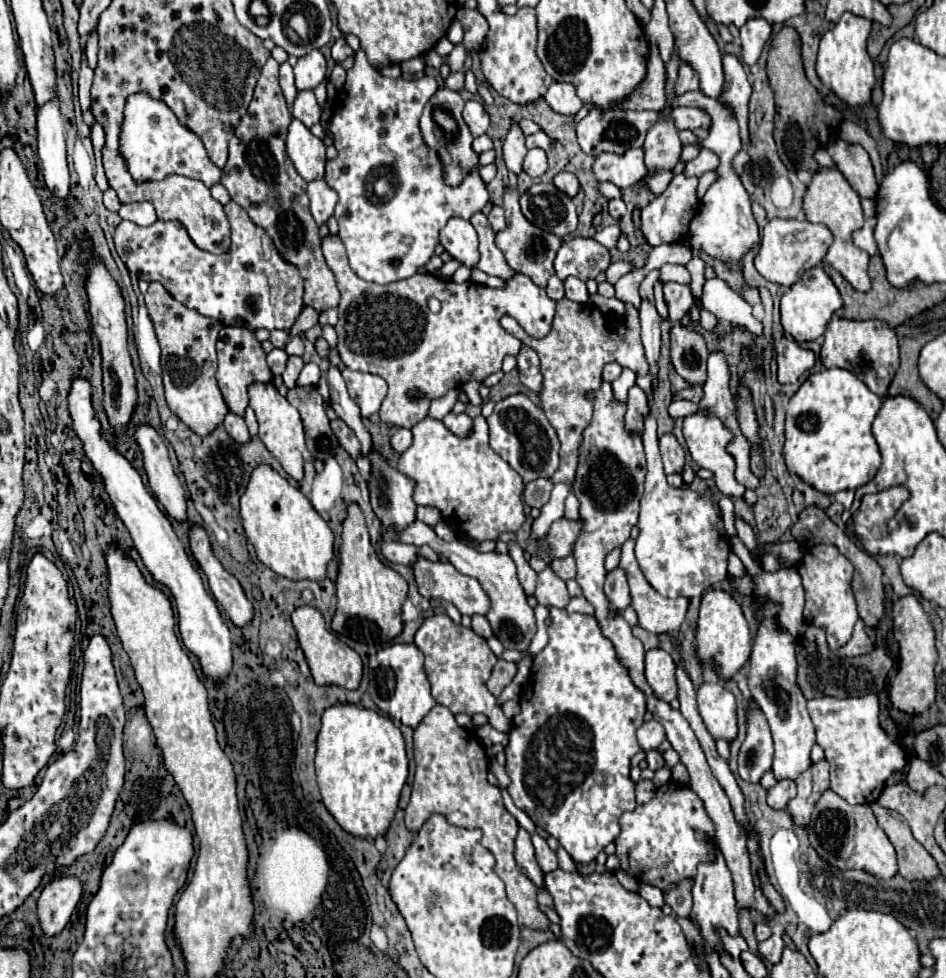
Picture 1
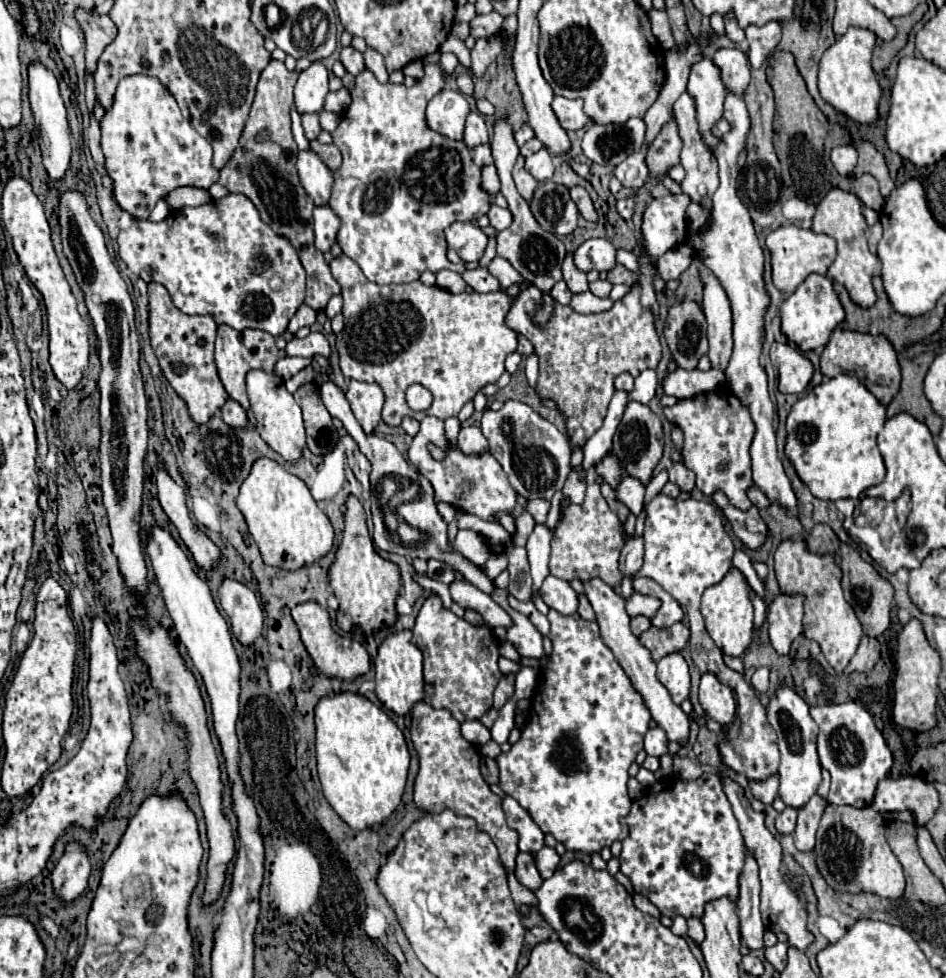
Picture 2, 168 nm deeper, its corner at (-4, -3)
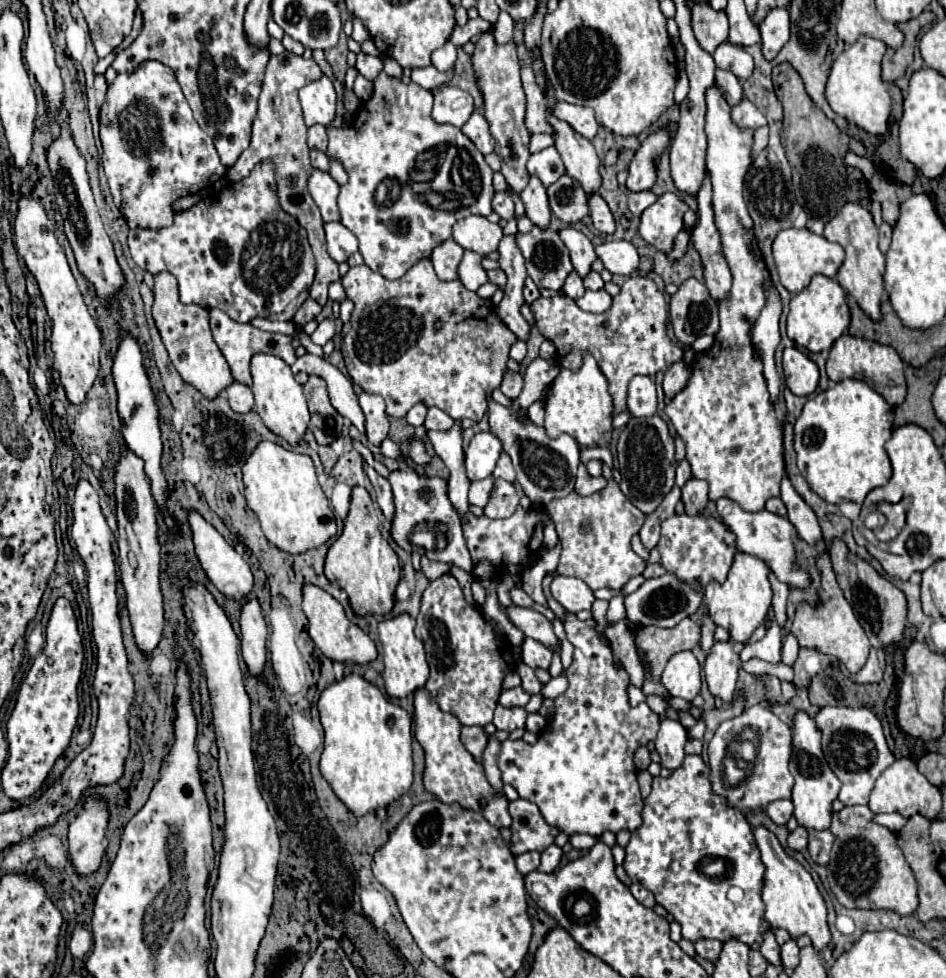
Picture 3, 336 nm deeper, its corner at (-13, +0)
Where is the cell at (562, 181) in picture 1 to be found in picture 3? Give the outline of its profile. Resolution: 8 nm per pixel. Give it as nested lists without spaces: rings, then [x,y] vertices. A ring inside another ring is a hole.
[[[593,194],[589,198],[589,210],[591,210],[591,220],[593,220],[593,226],[603,232],[603,234],[613,234],[615,232],[615,220],[613,220],[613,214],[607,206],[607,202],[599,196],[599,194]]]

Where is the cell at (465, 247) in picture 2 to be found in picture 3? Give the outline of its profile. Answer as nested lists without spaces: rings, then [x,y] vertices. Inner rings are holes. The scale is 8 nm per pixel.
[[[467,216],[453,226],[453,240],[465,248],[479,252],[483,256],[497,250],[503,238],[503,230],[499,224],[489,222],[483,216]]]

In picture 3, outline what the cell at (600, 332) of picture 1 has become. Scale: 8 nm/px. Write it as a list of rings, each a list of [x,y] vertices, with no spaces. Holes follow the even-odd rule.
[[[645,276],[629,278],[609,310],[601,314],[581,310],[569,296],[549,296],[539,298],[531,304],[535,314],[535,324],[541,334],[551,340],[557,348],[557,360],[563,368],[577,370],[583,350],[591,350],[603,376],[609,380],[609,392],[615,402],[615,414],[623,412],[623,402],[627,400],[627,384],[637,374],[655,376],[673,362],[683,360],[683,346],[673,344],[667,336],[667,302],[657,290],[655,282]]]

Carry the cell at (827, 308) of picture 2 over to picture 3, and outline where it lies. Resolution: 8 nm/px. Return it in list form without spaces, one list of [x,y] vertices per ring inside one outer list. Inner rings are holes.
[[[813,276],[811,284],[795,294],[789,302],[789,316],[787,316],[787,336],[797,342],[797,346],[807,348],[809,352],[829,350],[833,342],[843,334],[849,326],[849,308],[845,302],[843,288],[827,278],[827,276]]]

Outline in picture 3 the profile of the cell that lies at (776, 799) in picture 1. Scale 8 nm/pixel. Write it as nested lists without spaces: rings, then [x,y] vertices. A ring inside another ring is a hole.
[[[797,826],[797,830],[793,830],[791,834],[789,834],[789,848],[791,850],[797,850],[797,852],[803,852],[805,848],[807,848],[807,842],[809,842],[809,838],[807,838],[807,830],[803,830],[803,826]]]

